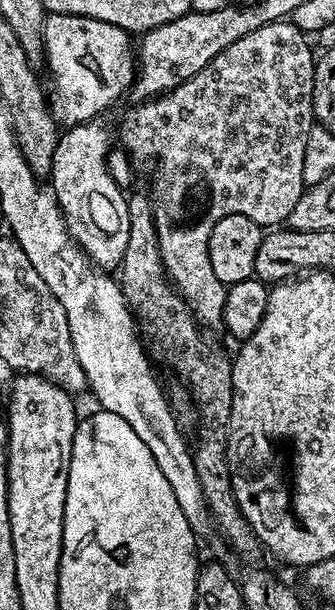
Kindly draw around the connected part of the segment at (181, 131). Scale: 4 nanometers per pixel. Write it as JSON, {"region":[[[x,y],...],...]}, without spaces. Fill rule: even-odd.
{"region":[[[285,19],[283,21],[275,21],[274,23],[266,23],[266,27],[258,27],[258,31],[250,31],[250,35],[242,35],[242,39],[238,39],[238,43],[230,43],[230,47],[226,47],[218,55],[214,55],[214,59],[210,59],[210,63],[206,63],[206,67],[202,67],[202,71],[198,71],[190,79],[186,79],[181,85],[175,85],[168,93],[161,93],[160,96],[151,98],[147,101],[142,101],[133,104],[132,110],[125,115],[120,121],[120,137],[118,133],[118,141],[128,156],[131,157],[133,162],[139,163],[139,161],[153,161],[156,164],[156,170],[152,173],[152,189],[150,188],[150,196],[152,198],[152,210],[154,211],[154,219],[156,220],[156,230],[158,231],[158,245],[162,251],[162,263],[164,269],[168,273],[168,278],[175,285],[176,290],[184,296],[184,301],[192,308],[192,313],[196,316],[196,320],[200,322],[201,326],[209,327],[208,325],[219,326],[224,319],[224,304],[228,298],[228,291],[225,285],[218,279],[218,275],[214,275],[214,267],[210,267],[210,251],[208,250],[208,244],[210,243],[210,231],[214,231],[214,223],[218,223],[218,219],[222,219],[226,215],[234,215],[235,213],[241,213],[247,217],[256,217],[258,211],[256,211],[256,201],[268,201],[268,221],[269,226],[276,227],[281,223],[287,222],[290,211],[294,211],[294,203],[298,203],[298,199],[303,195],[306,188],[304,180],[302,179],[302,163],[304,162],[304,156],[306,155],[306,135],[312,129],[314,124],[314,118],[312,115],[312,92],[314,91],[314,63],[316,57],[312,49],[308,46],[309,38],[302,30],[296,25],[292,24],[291,20]]]}

